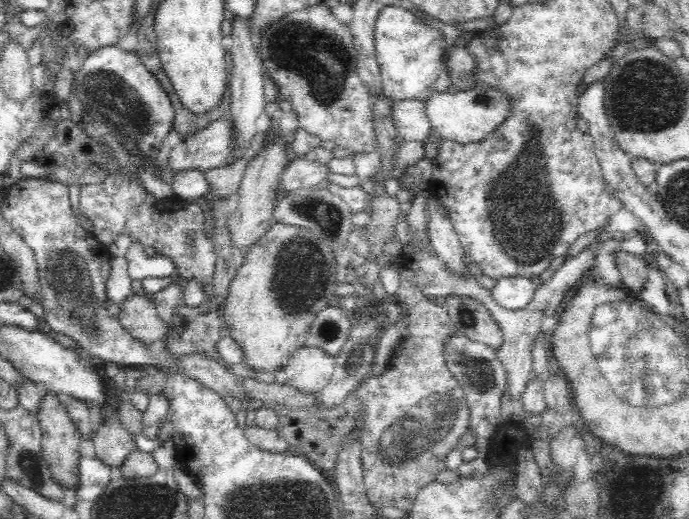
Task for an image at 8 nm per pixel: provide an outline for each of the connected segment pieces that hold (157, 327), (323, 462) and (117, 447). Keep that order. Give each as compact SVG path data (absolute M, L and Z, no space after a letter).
M132 293L119 306L120 325L136 340L149 345L170 333L171 323L166 324L158 317L155 302L147 294Z
M239 377L242 392L250 399L262 400L264 406L273 408L278 416L279 424L276 426L279 435L287 442L290 449L303 454L317 469L321 469L327 476L336 468L336 458L342 448L342 438L352 430L356 416L359 414L359 400L356 390L336 408L320 408L317 405L317 393L302 392L287 382L280 384L275 380L269 383L249 377Z
M104 416L91 439L96 457L110 468L120 467L126 456L135 450L133 434L122 426L119 417Z

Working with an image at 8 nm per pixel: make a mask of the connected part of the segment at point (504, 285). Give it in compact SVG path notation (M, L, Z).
M520 276L504 277L496 281L491 290L492 298L509 311L524 308L534 296L537 285L530 278Z

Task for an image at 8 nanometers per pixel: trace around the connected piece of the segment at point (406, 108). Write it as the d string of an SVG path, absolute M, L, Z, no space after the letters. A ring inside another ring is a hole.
M420 100L396 101L392 108L392 121L400 141L423 140L431 132L426 117L426 102Z

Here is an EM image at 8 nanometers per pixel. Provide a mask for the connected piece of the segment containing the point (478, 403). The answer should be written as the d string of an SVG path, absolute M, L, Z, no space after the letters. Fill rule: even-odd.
M459 331L446 339L443 355L448 370L462 388L469 404L469 424L475 434L473 446L478 451L478 456L474 460L463 461L457 470L464 478L480 478L488 472L490 440L498 431L498 424L502 420L501 400L502 394L507 390L507 374L500 359L496 357L495 350L482 342L469 339Z

